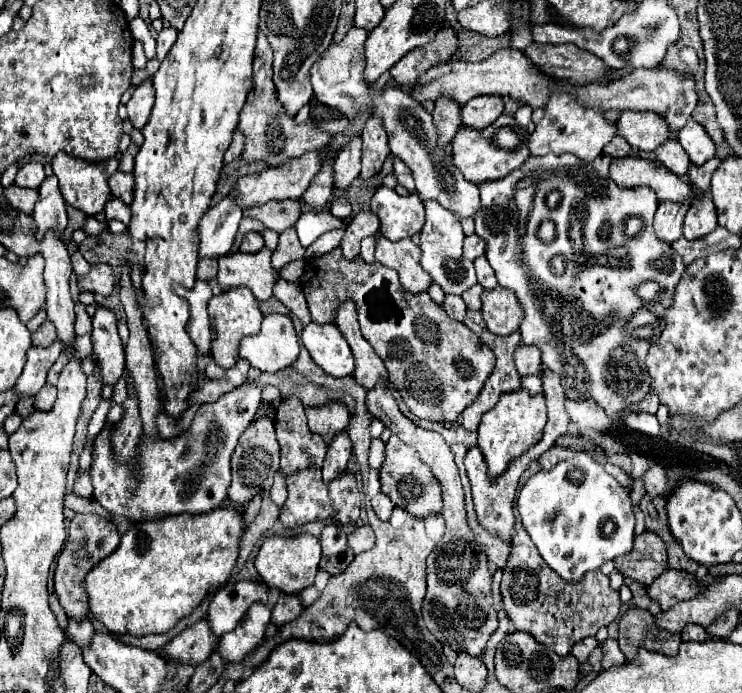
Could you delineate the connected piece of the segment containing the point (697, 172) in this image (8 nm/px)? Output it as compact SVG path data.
M712 158L708 160L706 164L702 166L694 166L688 168L688 178L696 184L696 188L700 192L708 192L710 190L710 180L712 180L712 174L716 172L716 168L720 166L720 158Z

